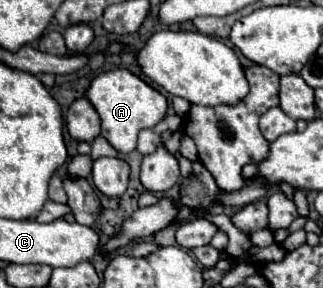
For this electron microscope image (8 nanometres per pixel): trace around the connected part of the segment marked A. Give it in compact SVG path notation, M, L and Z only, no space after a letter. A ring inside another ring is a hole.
M125 69L99 73L91 81L85 97L101 117L101 137L105 137L119 153L131 153L137 145L137 133L155 127L167 113L167 99L137 75Z

